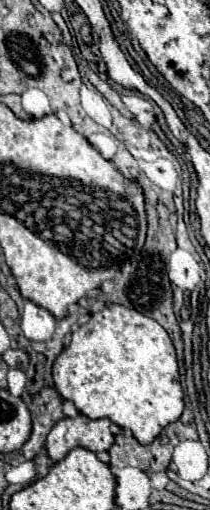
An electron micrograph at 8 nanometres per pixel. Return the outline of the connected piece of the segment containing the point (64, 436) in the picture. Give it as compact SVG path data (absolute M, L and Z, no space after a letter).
M79 415L75 419L63 417L49 431L45 451L53 463L61 461L75 447L85 447L93 453L107 451L115 441L109 425L109 419L89 419L85 415Z

